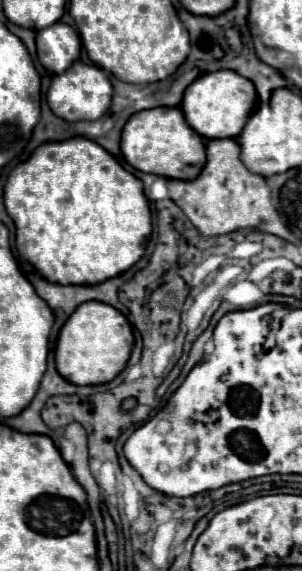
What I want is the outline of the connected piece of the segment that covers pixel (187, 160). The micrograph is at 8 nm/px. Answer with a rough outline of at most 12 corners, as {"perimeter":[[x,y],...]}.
{"perimeter":[[179,107],[131,115],[121,151],[139,171],[195,179],[203,139]]}

